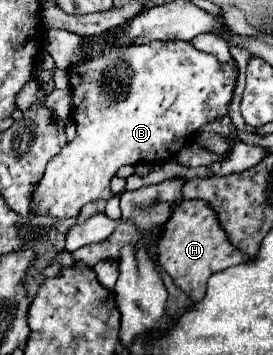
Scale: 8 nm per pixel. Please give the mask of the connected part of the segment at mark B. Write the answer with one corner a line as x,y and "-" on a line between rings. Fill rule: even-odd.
147,42
131,46
109,46
99,56
81,56
71,62
69,84
71,84
71,116
77,124
77,136
47,164
45,176
39,182
31,210
35,216
53,216
57,222
79,214
83,204
93,200
109,200
109,182
117,170
125,164
155,164
171,160
187,142
199,134
199,130
215,118
227,114
227,106
235,88
237,66
219,64
213,54
197,52
189,42
-
191,64
191,80
179,78
179,66

